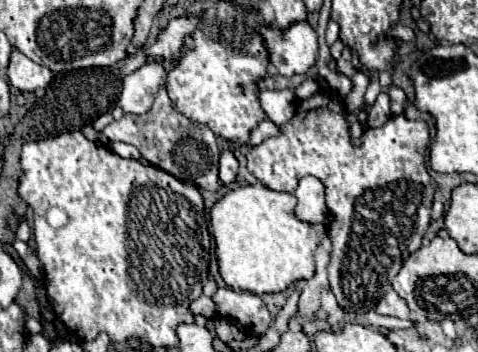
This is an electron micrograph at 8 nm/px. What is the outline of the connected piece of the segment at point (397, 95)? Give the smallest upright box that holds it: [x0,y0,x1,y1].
[388,86,406,116]

